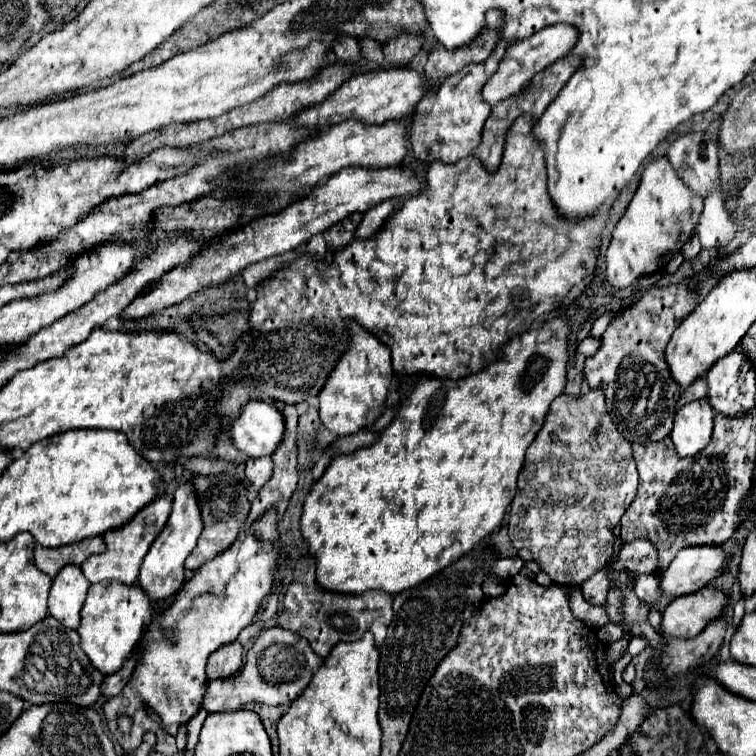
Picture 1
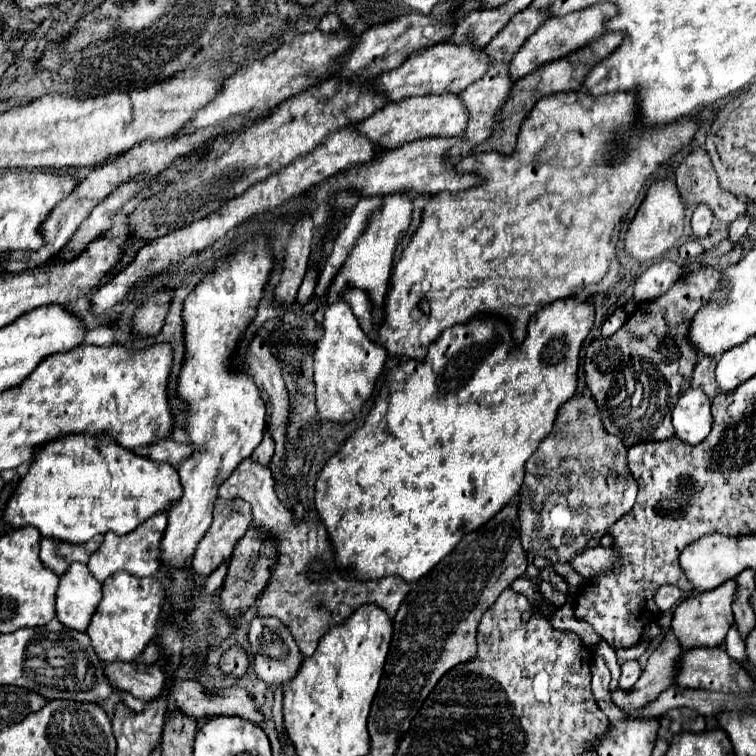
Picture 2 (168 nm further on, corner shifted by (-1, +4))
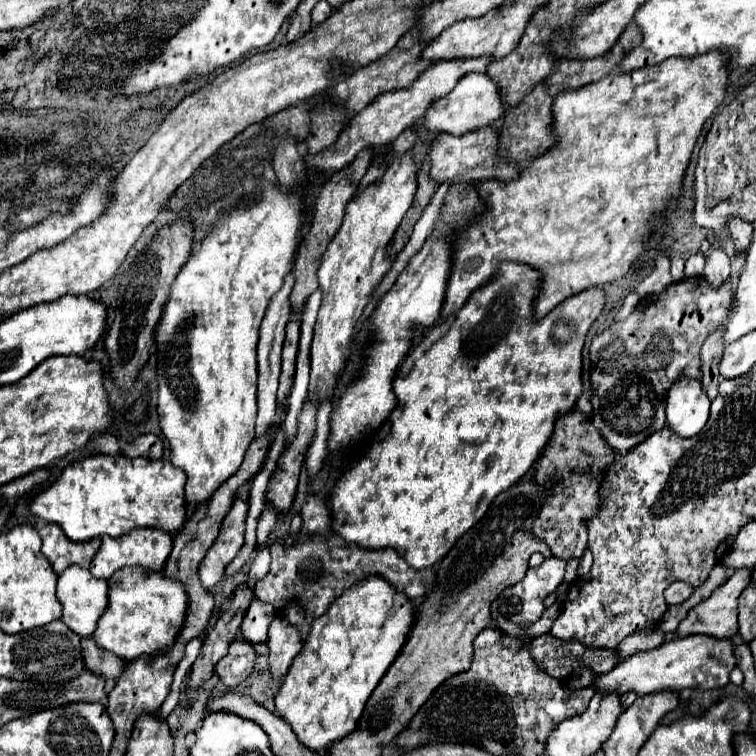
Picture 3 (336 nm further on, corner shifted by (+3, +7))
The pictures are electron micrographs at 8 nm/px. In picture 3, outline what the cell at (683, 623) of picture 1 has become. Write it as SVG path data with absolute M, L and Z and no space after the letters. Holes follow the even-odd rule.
M734 571L726 583L714 589L714 593L688 611L680 621L676 635L688 637L694 633L712 635L718 639L734 637L738 633L738 597L750 583L750 571Z

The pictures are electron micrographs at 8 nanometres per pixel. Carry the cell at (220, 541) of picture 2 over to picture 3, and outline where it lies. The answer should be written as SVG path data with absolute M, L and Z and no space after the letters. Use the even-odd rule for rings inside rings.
M236 499L230 507L230 513L222 521L220 535L214 545L208 549L206 557L200 563L198 577L204 587L212 587L222 579L224 567L236 557L240 547L244 545L244 523L248 515L248 503Z

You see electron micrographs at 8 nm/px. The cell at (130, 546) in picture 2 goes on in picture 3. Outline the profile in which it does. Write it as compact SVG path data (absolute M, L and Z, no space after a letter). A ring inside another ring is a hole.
M134 529L122 537L102 537L102 545L94 555L90 573L100 579L108 579L114 571L126 565L138 565L150 571L162 571L164 561L172 551L172 537L162 529Z

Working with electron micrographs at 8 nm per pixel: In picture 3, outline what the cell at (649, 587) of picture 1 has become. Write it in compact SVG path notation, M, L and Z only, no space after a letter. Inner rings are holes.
M672 583L670 587L666 587L666 593L664 593L664 597L666 597L666 603L668 605L674 605L674 603L682 603L684 599L688 599L688 595L692 595L692 587L690 585L686 585L686 583Z

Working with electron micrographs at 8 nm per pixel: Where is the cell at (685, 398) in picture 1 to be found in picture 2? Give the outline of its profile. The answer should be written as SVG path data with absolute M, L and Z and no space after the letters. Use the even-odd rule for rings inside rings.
M700 356L696 370L694 370L694 378L692 378L692 386L694 388L702 388L704 394L712 400L718 394L718 386L716 386L716 378L714 378L714 368L716 368L716 358L712 356Z

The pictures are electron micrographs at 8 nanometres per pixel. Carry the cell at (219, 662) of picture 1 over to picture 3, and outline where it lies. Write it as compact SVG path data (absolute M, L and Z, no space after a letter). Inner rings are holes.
M234 641L230 645L228 655L224 655L216 663L216 673L224 685L236 687L238 683L246 681L254 669L256 653L248 641Z

